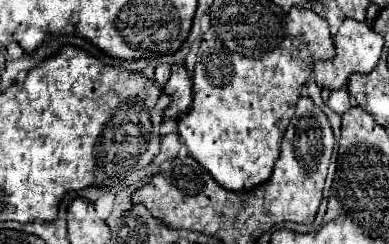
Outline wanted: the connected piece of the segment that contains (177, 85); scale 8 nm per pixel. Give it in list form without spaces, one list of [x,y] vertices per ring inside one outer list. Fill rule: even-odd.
[[[183,64],[173,66],[171,78],[163,88],[165,94],[171,96],[171,104],[165,110],[165,118],[177,120],[179,116],[187,114],[189,106],[191,106],[191,74],[183,68]]]

